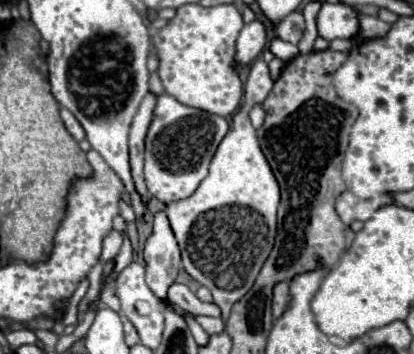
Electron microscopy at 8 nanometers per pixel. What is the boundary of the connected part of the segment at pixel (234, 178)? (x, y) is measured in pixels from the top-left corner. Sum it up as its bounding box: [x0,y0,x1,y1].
[166,60,280,322]

